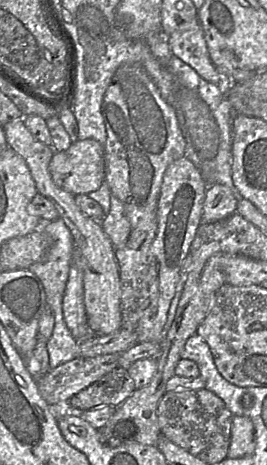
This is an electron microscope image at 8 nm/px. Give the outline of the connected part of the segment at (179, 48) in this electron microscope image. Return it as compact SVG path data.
M200 22L189 30L175 31L166 39L172 54L191 66L206 81L223 88L232 82L212 63Z

